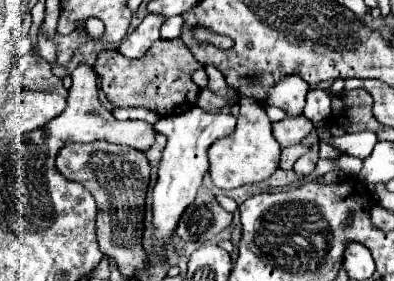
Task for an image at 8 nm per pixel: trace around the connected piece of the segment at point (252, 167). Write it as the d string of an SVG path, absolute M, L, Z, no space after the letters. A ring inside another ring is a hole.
M240 98L240 116L236 130L228 138L216 140L208 148L208 160L208 172L212 176L212 182L222 190L258 184L274 174L280 162L280 144L272 136L272 122L268 120L264 108L258 102L252 102L250 98Z

